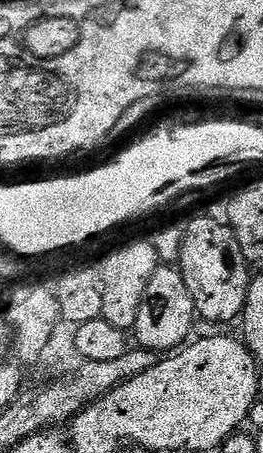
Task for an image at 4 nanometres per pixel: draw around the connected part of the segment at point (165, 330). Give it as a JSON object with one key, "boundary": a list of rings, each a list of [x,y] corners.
{"boundary":[[[168,262],[161,263],[146,285],[146,294],[142,294],[142,307],[138,310],[138,322],[134,329],[135,343],[157,354],[175,353],[189,343],[196,318],[194,298],[190,298],[190,290],[186,290],[179,267]]]}

